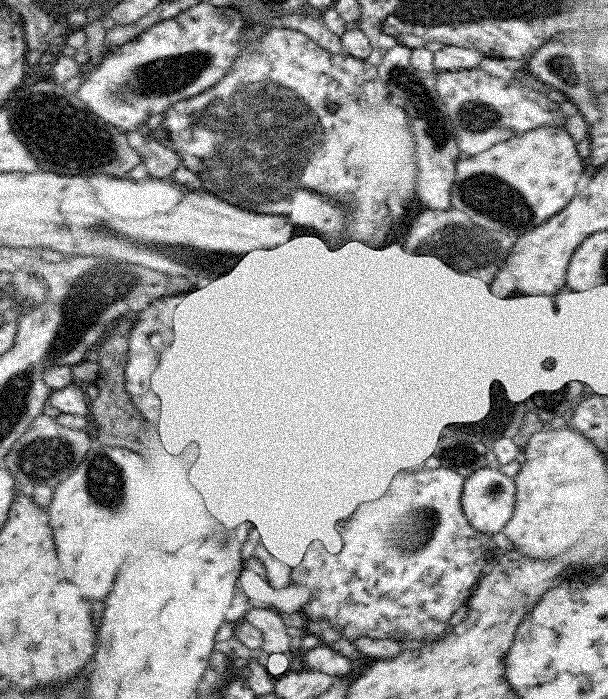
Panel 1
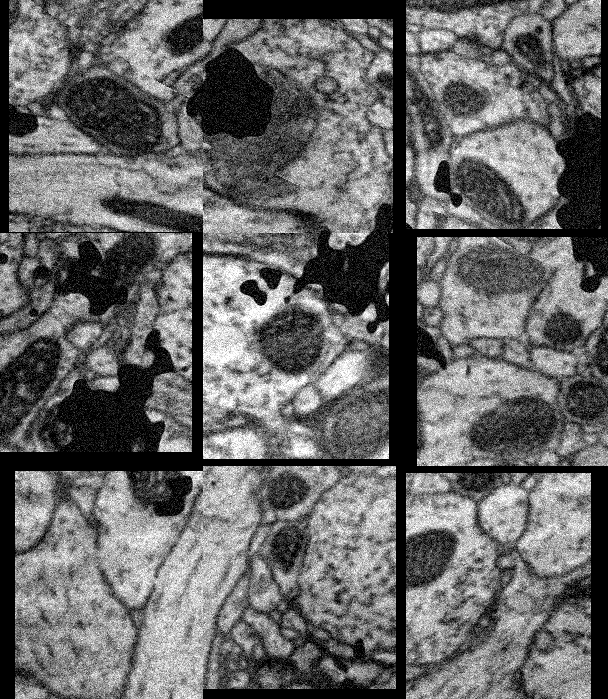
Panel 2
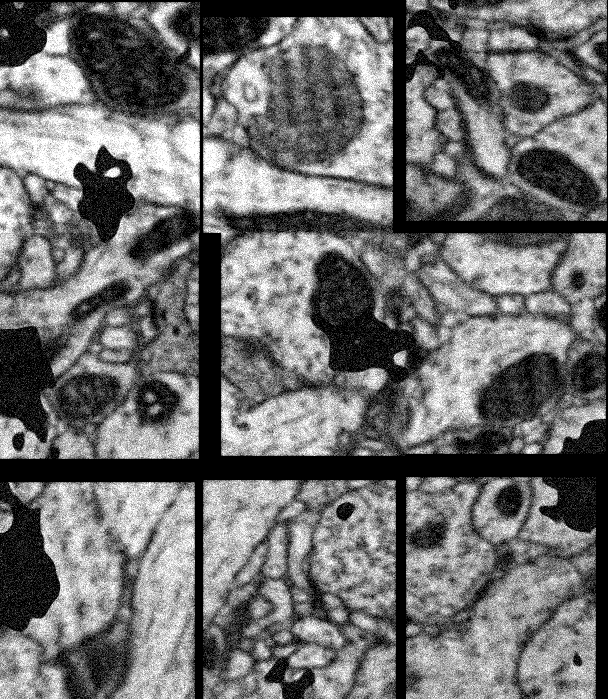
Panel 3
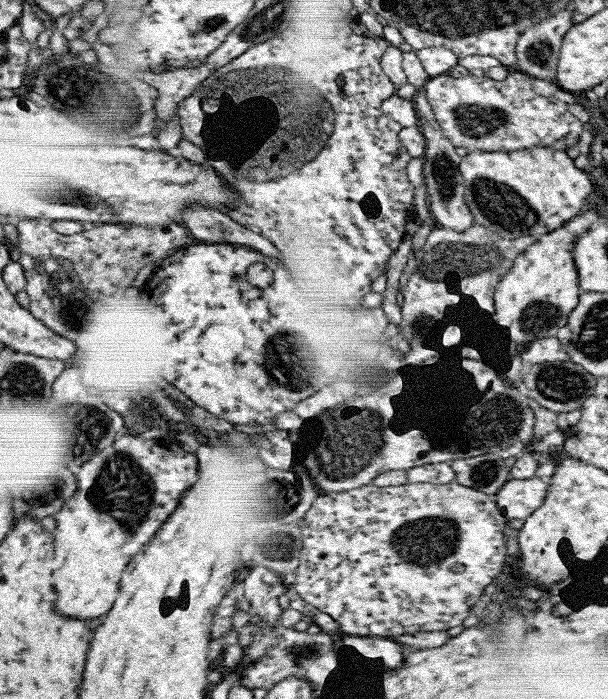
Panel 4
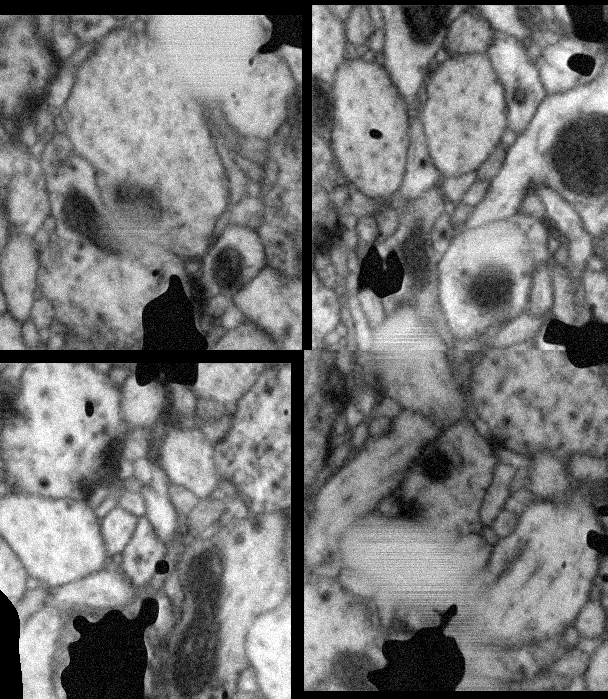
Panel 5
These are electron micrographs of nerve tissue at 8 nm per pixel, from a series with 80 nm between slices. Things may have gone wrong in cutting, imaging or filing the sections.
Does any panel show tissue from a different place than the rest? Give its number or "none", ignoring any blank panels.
5

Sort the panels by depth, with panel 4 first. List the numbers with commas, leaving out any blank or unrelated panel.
4, 2, 1, 3

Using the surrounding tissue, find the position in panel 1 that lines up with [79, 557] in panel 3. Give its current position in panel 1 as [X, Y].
[44, 583]

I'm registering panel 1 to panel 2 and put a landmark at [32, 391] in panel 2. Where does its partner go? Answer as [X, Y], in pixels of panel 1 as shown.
[7, 425]

